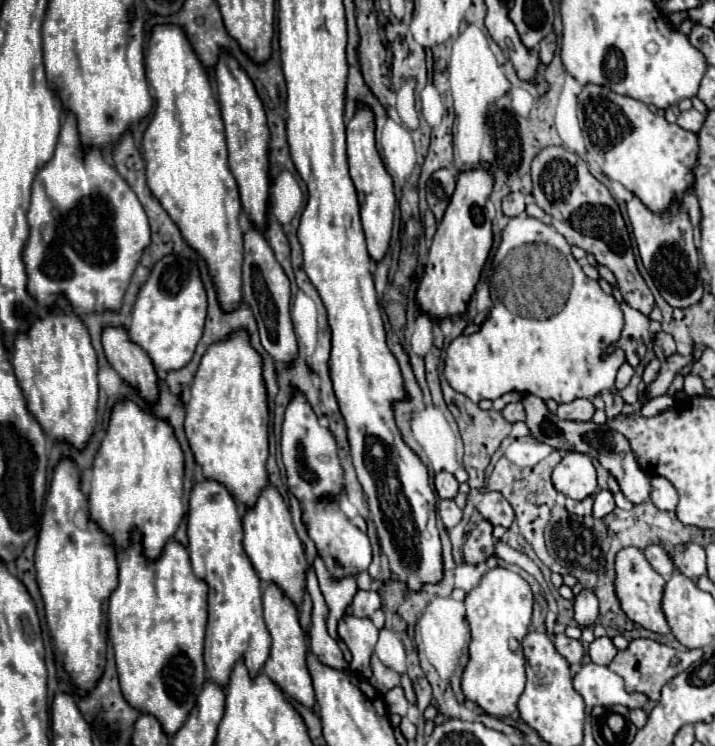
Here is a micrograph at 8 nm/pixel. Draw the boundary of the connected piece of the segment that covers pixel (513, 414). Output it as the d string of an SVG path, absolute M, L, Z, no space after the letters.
M510 403L502 409L502 415L504 419L508 419L510 423L516 423L516 421L524 421L524 407L522 403Z

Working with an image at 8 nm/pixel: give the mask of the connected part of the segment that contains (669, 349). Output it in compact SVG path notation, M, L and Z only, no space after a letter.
M660 331L660 333L656 335L656 341L654 341L654 353L656 353L656 357L658 357L660 361L666 361L672 353L676 353L676 343L674 343L674 339L672 339L668 333Z

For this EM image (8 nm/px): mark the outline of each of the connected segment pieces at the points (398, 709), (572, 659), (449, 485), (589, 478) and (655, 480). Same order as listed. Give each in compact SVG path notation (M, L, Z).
M394 687L392 691L388 691L388 693L384 695L384 701L386 701L386 707L388 707L390 713L396 713L396 715L400 715L400 717L406 715L406 711L408 711L408 701L406 701L406 697L404 697L402 687Z
M556 635L554 645L556 645L556 651L560 655L564 655L570 665L580 665L582 663L584 647L582 647L582 643L578 639L570 639L566 635Z
M440 471L434 477L434 487L436 487L436 493L440 495L440 499L452 499L458 493L458 481L454 479L454 475L450 475L446 471Z
M570 451L556 465L552 473L552 483L556 491L564 493L566 497L582 501L588 495L596 493L596 469L588 455Z
M654 475L650 483L652 483L652 493L650 493L652 503L662 511L674 511L678 505L678 493L674 485L670 485L666 477L658 477L658 475Z

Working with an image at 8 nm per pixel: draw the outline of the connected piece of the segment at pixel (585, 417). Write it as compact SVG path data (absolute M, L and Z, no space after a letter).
M574 399L572 403L564 403L558 407L556 415L560 419L570 419L570 421L590 421L594 415L594 405L590 399Z

